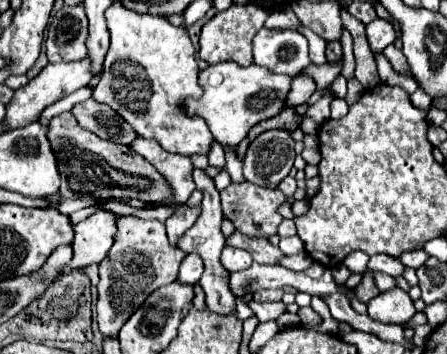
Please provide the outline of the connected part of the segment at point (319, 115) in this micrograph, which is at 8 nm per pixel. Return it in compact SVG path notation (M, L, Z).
M333 92L325 94L317 104L309 106L307 116L315 118L315 120L317 120L317 124L323 124L325 120L329 120L329 104L331 104L331 100L333 100Z

